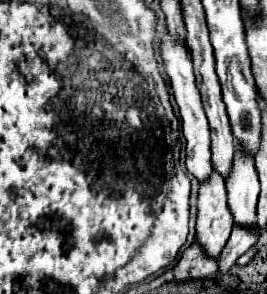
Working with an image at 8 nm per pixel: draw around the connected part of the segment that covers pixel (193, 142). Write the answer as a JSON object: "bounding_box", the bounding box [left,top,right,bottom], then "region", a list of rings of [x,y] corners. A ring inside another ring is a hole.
{"bounding_box":[162,34,212,184],"region":[[[170,34],[162,38],[162,58],[164,58],[164,70],[170,76],[170,84],[174,90],[174,100],[180,108],[180,118],[182,118],[182,134],[186,138],[186,170],[192,174],[200,184],[206,184],[206,180],[212,174],[212,162],[210,162],[210,128],[206,114],[202,110],[200,102],[200,92],[194,82],[194,70],[190,62],[190,54],[186,46],[178,48],[178,42],[170,42]]]}

